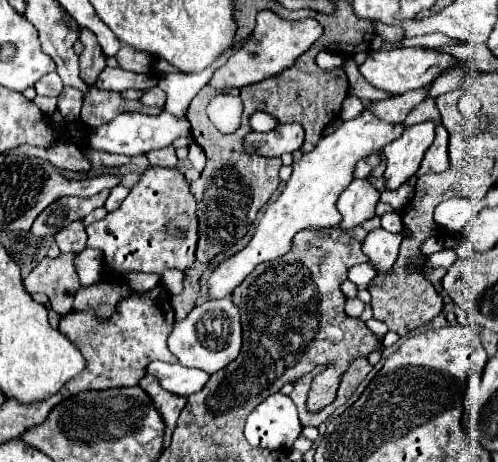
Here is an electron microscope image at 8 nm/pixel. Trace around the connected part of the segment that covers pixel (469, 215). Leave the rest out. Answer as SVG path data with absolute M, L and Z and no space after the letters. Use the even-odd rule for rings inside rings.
M451 198L441 202L435 208L435 222L441 224L441 228L449 230L449 232L459 232L463 230L463 226L473 220L477 216L477 208L471 200L465 198Z

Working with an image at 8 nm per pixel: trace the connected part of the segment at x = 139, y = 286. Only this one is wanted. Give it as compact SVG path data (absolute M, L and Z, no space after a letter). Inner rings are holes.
M127 274L125 284L129 284L131 290L135 292L147 292L159 284L159 276L157 274Z

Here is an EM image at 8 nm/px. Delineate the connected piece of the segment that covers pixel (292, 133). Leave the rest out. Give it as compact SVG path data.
M279 124L271 132L251 132L245 138L245 150L257 152L261 156L281 156L285 152L295 152L303 146L301 124Z

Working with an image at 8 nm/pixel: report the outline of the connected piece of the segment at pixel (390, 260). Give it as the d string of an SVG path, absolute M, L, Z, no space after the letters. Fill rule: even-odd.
M383 228L371 230L367 234L367 238L363 240L363 254L369 258L371 266L381 272L381 274L389 274L391 266L397 260L399 254L399 246L401 246L401 234L391 234Z

